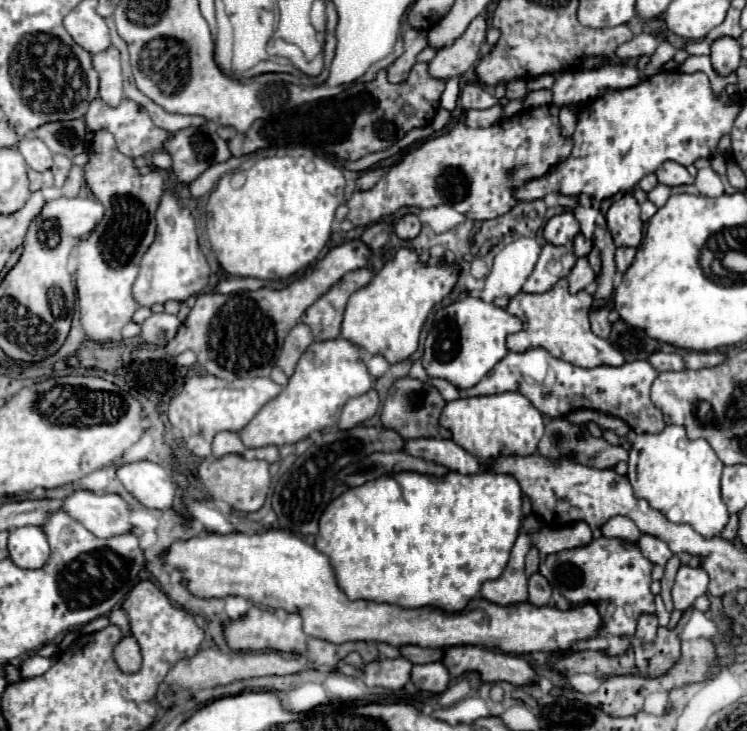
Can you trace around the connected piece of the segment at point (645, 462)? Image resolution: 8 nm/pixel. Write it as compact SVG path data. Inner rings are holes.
M666 426L660 434L634 434L628 432L628 442L632 444L630 448L630 458L628 458L628 480L634 488L634 494L638 498L648 500L648 504L662 512L670 522L676 524L690 524L698 534L712 538L722 532L722 528L728 524L728 510L726 504L720 496L720 476L724 464L720 458L714 454L710 444L706 440L688 440L684 428L678 426Z

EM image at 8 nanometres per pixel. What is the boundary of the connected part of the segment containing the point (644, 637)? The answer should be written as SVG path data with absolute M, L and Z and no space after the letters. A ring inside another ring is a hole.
M640 616L638 618L638 628L636 628L636 638L642 640L642 642L652 642L656 638L656 632L658 632L658 620L656 616Z

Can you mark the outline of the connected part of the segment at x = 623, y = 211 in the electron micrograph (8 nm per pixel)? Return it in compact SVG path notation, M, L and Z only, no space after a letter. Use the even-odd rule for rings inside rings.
M624 194L616 200L610 210L606 212L608 228L612 232L616 246L640 246L642 240L642 220L640 220L640 206L636 204L632 194Z

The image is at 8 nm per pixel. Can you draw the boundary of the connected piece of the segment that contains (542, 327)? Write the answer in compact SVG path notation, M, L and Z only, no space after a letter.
M566 278L558 280L558 284L554 284L554 288L550 288L544 294L520 292L518 296L514 296L510 300L508 314L520 318L524 328L520 332L516 332L514 336L510 336L510 340L506 340L508 350L528 352L530 348L544 348L552 356L556 356L564 362L570 362L574 366L582 366L582 368L622 366L624 356L608 340L594 336L590 330L588 314L590 314L592 302L594 302L594 298L584 290L570 294Z

